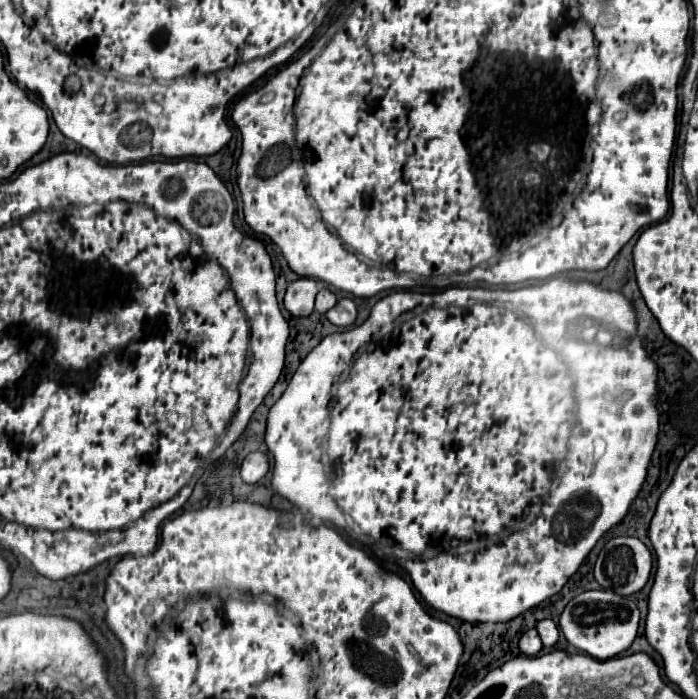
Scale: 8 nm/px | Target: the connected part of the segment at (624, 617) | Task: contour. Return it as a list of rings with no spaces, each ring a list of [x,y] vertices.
[[[600,589],[584,591],[578,597],[574,597],[560,615],[560,629],[568,643],[578,647],[580,651],[586,651],[590,657],[612,659],[632,645],[638,631],[638,621],[640,613],[630,597],[622,597],[614,591]]]

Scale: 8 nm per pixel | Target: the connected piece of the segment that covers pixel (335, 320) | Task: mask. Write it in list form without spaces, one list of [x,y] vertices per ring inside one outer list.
[[[340,299],[336,303],[336,307],[326,313],[328,321],[336,327],[350,327],[356,321],[356,315],[358,313],[356,313],[356,307],[354,307],[352,299]]]

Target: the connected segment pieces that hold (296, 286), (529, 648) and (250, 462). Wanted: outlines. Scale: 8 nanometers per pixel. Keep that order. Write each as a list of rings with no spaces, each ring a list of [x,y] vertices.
[[[312,279],[292,281],[284,295],[284,307],[294,317],[308,317],[314,311],[314,297],[318,293],[318,283]]]
[[[528,629],[522,637],[520,637],[520,651],[524,655],[536,655],[542,649],[542,641],[538,637],[538,633],[534,629]]]
[[[250,453],[242,463],[242,479],[246,483],[260,481],[270,469],[270,459],[266,453]]]

